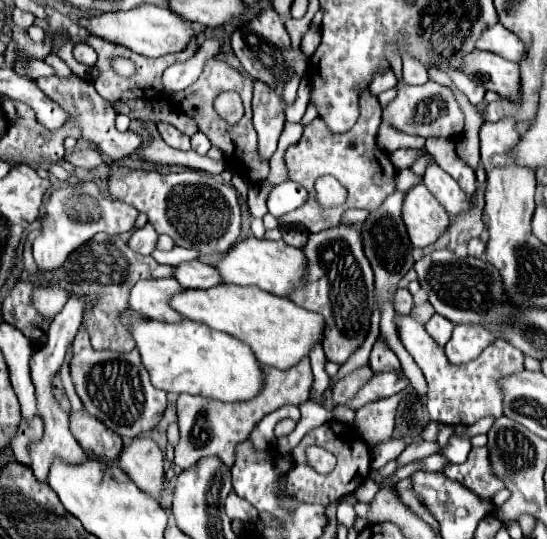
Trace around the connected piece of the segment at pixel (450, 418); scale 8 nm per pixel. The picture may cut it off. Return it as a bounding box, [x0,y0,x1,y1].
[394,315,524,425]

